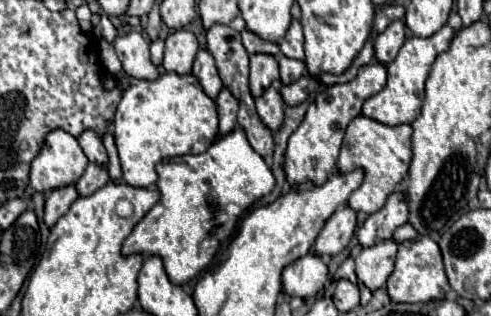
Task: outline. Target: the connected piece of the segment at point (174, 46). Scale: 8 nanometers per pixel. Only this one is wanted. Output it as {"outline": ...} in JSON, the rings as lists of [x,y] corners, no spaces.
{"outline":[[[176,30],[166,40],[162,66],[164,66],[166,72],[190,74],[196,52],[198,52],[196,36],[192,32],[188,32],[188,30]]]}

